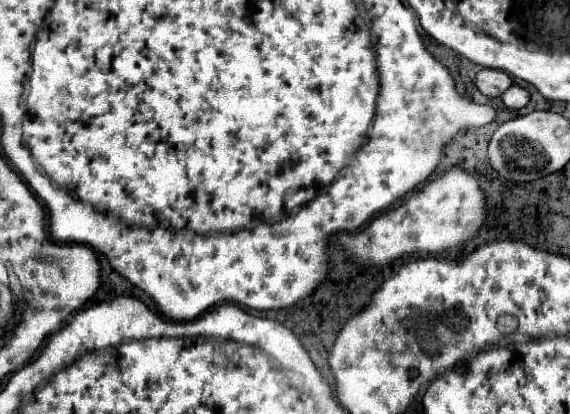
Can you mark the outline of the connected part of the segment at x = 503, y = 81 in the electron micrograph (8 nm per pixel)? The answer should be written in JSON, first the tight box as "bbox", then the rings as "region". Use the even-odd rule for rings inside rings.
{"bbox":[474,69,512,97],"region":[[[482,69],[482,71],[478,71],[474,83],[482,95],[500,97],[512,85],[512,79],[508,77],[508,73],[500,71],[500,69]]]}

